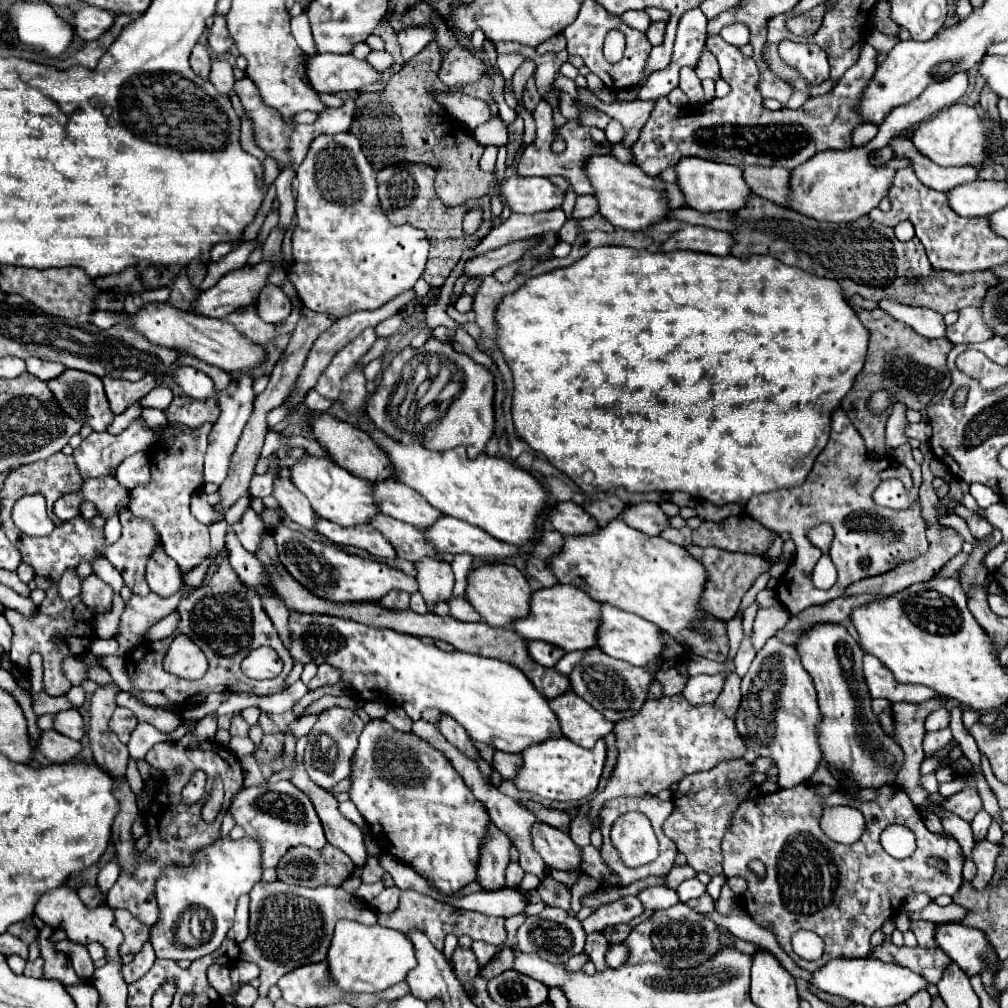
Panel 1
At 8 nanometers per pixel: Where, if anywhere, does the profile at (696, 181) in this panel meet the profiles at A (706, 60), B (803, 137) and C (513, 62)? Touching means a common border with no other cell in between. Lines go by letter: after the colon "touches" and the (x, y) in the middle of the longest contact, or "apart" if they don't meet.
A: apart
B: touches (703, 158)
C: apart

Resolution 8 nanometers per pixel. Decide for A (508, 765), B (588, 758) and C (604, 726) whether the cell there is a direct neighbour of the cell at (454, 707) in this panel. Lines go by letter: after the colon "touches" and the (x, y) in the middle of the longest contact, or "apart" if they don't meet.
A: touches (506, 751)
B: touches (539, 741)
C: touches (556, 717)

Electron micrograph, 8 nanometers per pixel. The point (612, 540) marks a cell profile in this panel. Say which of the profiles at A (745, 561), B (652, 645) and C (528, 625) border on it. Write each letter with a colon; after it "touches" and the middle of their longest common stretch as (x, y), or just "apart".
A: touches (702, 588)
B: touches (633, 613)
C: touches (580, 589)

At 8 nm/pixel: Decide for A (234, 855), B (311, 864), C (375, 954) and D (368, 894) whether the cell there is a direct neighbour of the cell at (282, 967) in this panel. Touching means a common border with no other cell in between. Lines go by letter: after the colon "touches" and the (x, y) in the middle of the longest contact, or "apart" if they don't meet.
A: touches (253, 886)
B: touches (307, 885)
C: touches (334, 928)
D: touches (361, 899)

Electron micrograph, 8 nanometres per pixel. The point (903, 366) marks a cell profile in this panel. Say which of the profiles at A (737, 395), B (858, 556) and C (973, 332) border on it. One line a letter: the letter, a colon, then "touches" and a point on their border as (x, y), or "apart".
A: touches (865, 356)
B: touches (861, 436)
C: touches (948, 340)

